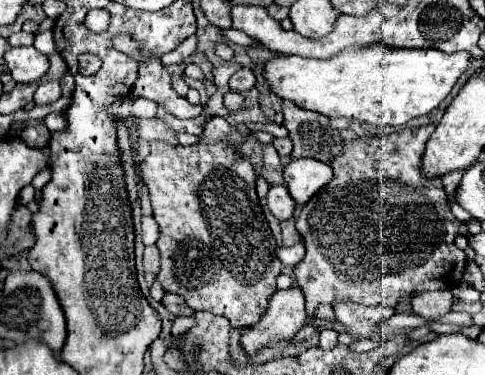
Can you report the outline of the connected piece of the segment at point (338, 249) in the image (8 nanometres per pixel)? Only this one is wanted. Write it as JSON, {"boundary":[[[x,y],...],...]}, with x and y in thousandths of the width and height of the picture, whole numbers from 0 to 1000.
{"boundary":[[[876,333],[806,360],[761,360],[711,376],[711,413],[691,419],[682,435],[687,477],[637,531],[612,584],[612,616],[625,632],[633,675],[625,696],[608,707],[608,744],[629,781],[637,845],[649,845],[658,813],[703,803],[819,824],[827,792],[839,781],[889,771],[930,776],[955,749],[963,685],[938,653],[938,632],[963,627],[963,605],[930,568],[913,483],[905,472],[880,477],[868,461],[876,381],[893,349],[897,333]]]}

